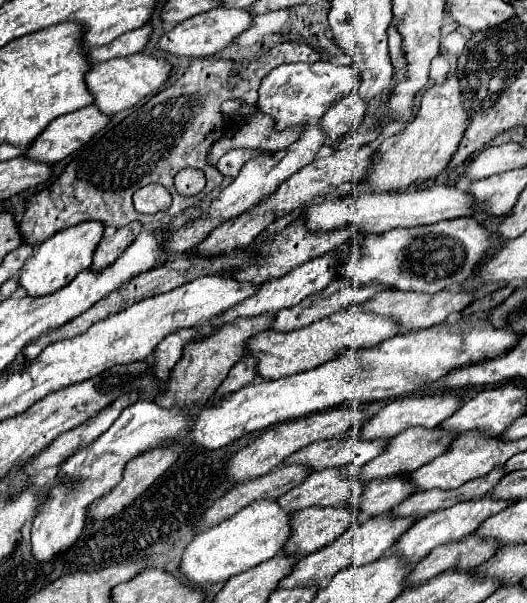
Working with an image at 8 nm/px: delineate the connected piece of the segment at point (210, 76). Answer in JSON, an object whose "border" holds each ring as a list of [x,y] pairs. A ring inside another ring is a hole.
{"border":[[[304,43],[276,45],[270,53],[252,63],[230,63],[208,57],[194,59],[174,85],[162,89],[144,105],[136,107],[136,111],[128,113],[120,123],[86,143],[50,185],[26,197],[26,211],[20,221],[24,243],[38,245],[52,237],[56,231],[90,219],[104,221],[110,227],[124,227],[130,221],[144,223],[144,215],[138,213],[132,205],[132,195],[136,189],[150,183],[162,183],[172,193],[174,201],[166,215],[174,217],[180,211],[194,207],[224,179],[220,171],[206,163],[208,149],[226,127],[226,117],[220,111],[222,101],[238,97],[246,103],[256,103],[256,89],[262,77],[266,77],[266,73],[270,73],[274,67],[294,61],[312,63],[318,59],[320,55]],[[234,71],[242,75],[242,81],[234,91],[228,91],[226,81]],[[184,167],[196,167],[206,173],[206,187],[194,197],[180,195],[174,189],[174,177]]]}

